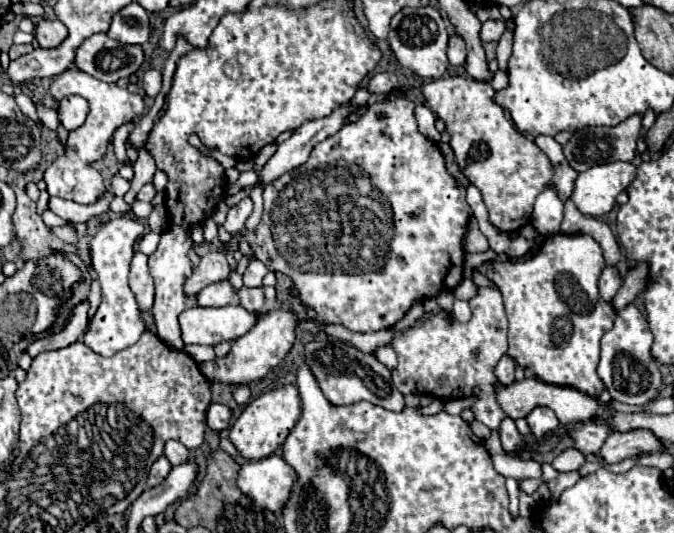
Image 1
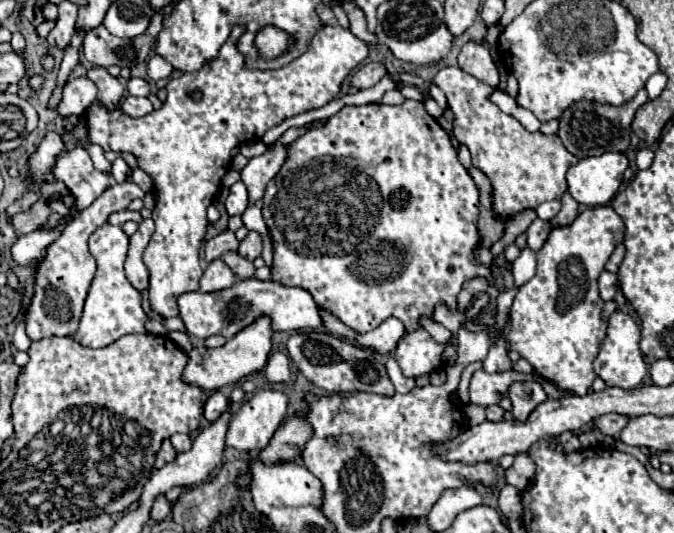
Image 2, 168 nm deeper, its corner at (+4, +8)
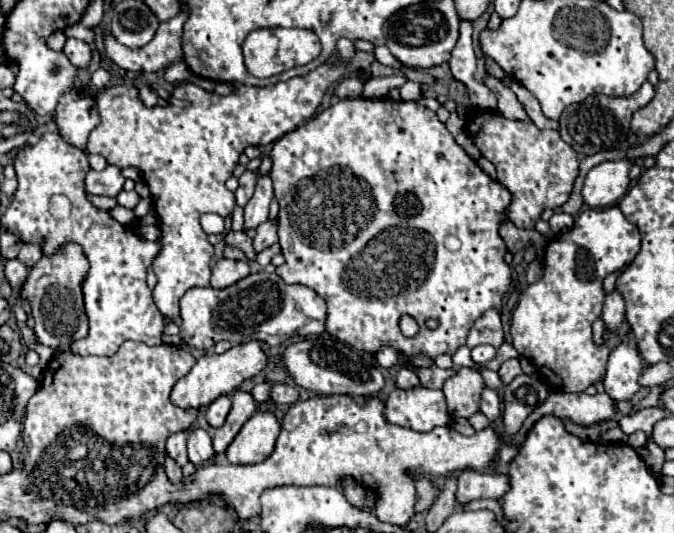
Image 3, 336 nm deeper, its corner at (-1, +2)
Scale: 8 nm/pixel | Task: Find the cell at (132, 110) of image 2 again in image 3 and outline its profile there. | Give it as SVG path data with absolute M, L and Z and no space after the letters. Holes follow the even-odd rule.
M139 86L139 100L141 100L147 108L157 106L157 94L155 94L149 86Z

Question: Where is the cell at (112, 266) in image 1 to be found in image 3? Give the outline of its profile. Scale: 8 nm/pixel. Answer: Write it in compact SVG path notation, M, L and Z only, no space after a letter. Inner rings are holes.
M43 134L35 146L19 150L13 166L19 186L1 224L23 242L41 242L43 254L57 252L65 242L77 242L83 246L91 264L83 282L89 334L75 340L71 350L81 356L113 356L125 340L159 346L165 322L145 284L145 276L149 264L159 254L161 244L141 238L133 228L115 222L107 212L97 210L87 200L83 188L83 178L89 172L87 154L69 146L59 134ZM55 194L63 194L71 200L69 218L61 220L49 212L49 200Z

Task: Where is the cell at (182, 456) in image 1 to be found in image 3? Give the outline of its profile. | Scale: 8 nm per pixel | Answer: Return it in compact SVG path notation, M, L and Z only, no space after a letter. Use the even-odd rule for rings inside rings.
M201 428L189 430L187 450L189 450L189 460L195 466L201 466L203 462L209 462L215 458L213 446L211 446L211 434L207 430L201 430Z

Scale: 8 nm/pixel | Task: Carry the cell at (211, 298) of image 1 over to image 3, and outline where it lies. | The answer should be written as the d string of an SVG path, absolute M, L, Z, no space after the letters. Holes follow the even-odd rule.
M219 260L211 272L211 288L221 290L227 288L235 282L239 282L241 278L249 276L249 264L247 262L233 262L233 260Z

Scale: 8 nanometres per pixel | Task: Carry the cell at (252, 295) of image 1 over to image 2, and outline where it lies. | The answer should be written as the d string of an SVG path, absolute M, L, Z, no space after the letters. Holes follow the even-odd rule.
M226 252L222 260L232 268L232 272L238 278L254 278L254 272L256 272L254 264L250 260L244 260L244 256L240 256L238 252Z

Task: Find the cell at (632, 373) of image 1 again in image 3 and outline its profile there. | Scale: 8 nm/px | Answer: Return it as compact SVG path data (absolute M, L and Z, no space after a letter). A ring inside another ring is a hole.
M621 342L609 356L607 374L605 374L605 392L617 400L631 400L639 392L639 376L643 372L643 358L637 348Z

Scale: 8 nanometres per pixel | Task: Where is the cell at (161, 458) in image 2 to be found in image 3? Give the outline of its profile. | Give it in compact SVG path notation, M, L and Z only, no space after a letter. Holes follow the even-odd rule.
M177 432L177 434L173 434L173 436L167 438L167 446L165 446L165 454L171 460L175 460L175 464L179 468L183 468L189 462L185 442L187 442L187 432Z

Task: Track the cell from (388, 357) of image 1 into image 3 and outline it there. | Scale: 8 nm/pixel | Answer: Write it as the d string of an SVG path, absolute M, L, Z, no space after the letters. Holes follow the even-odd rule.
M401 368L401 370L399 370L399 374L397 374L397 386L399 386L401 390L417 388L417 386L419 386L419 378L417 378L417 374L415 374L415 372Z

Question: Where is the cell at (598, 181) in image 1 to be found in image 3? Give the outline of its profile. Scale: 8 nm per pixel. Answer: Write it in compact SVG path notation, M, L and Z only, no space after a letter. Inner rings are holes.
M609 160L591 168L583 180L581 196L591 208L605 208L617 204L617 200L629 188L631 160Z

